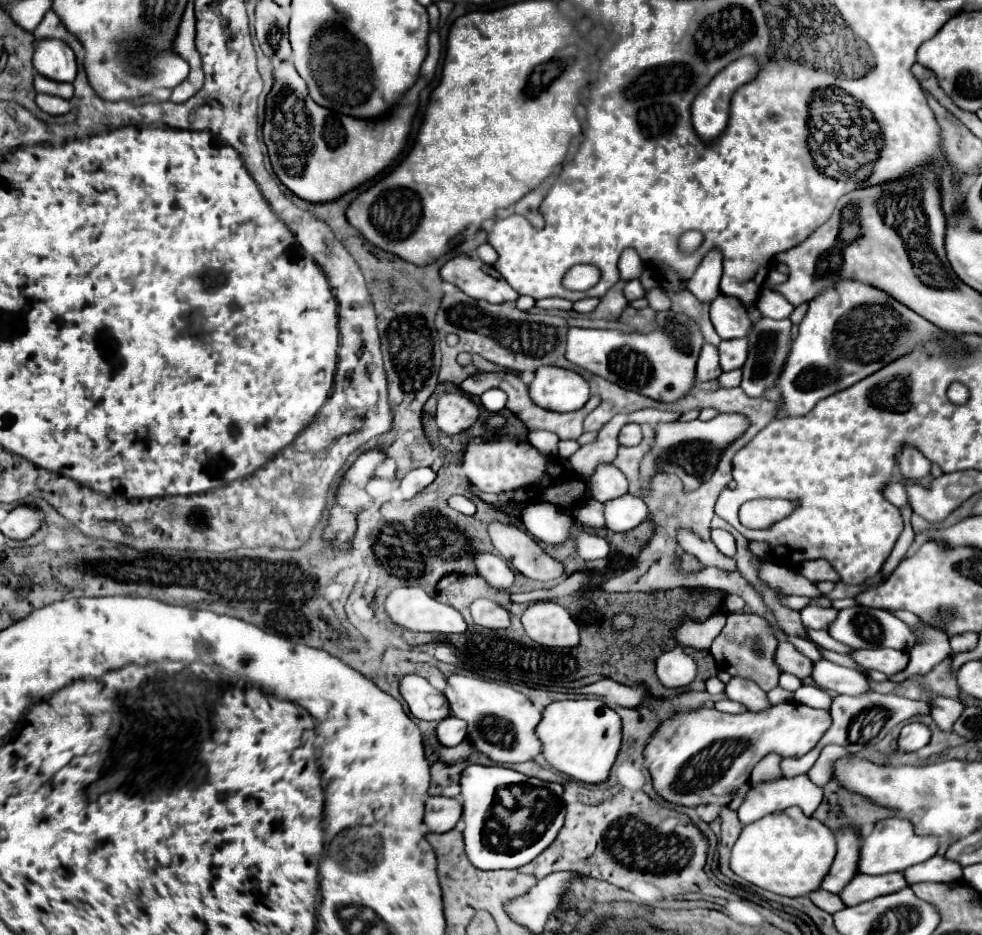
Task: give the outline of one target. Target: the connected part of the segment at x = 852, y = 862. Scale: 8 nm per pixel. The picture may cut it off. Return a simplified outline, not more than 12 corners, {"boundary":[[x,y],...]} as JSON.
{"boundary":[[844,829],[830,873],[822,881],[828,893],[840,893],[858,873],[858,833]]}

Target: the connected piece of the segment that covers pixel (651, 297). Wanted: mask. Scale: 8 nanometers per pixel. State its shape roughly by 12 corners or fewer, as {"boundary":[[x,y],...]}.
{"boundary":[[660,287],[646,293],[648,307],[668,311],[670,299]]}

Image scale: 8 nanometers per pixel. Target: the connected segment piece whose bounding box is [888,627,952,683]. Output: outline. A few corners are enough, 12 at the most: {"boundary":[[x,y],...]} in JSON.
{"boundary":[[930,629],[916,633],[906,671],[890,681],[928,673],[950,657],[948,637]]}

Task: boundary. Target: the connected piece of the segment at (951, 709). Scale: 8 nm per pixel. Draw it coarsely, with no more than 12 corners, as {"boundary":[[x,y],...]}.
{"boundary":[[930,693],[930,715],[940,729],[952,729],[964,711],[960,701]]}

